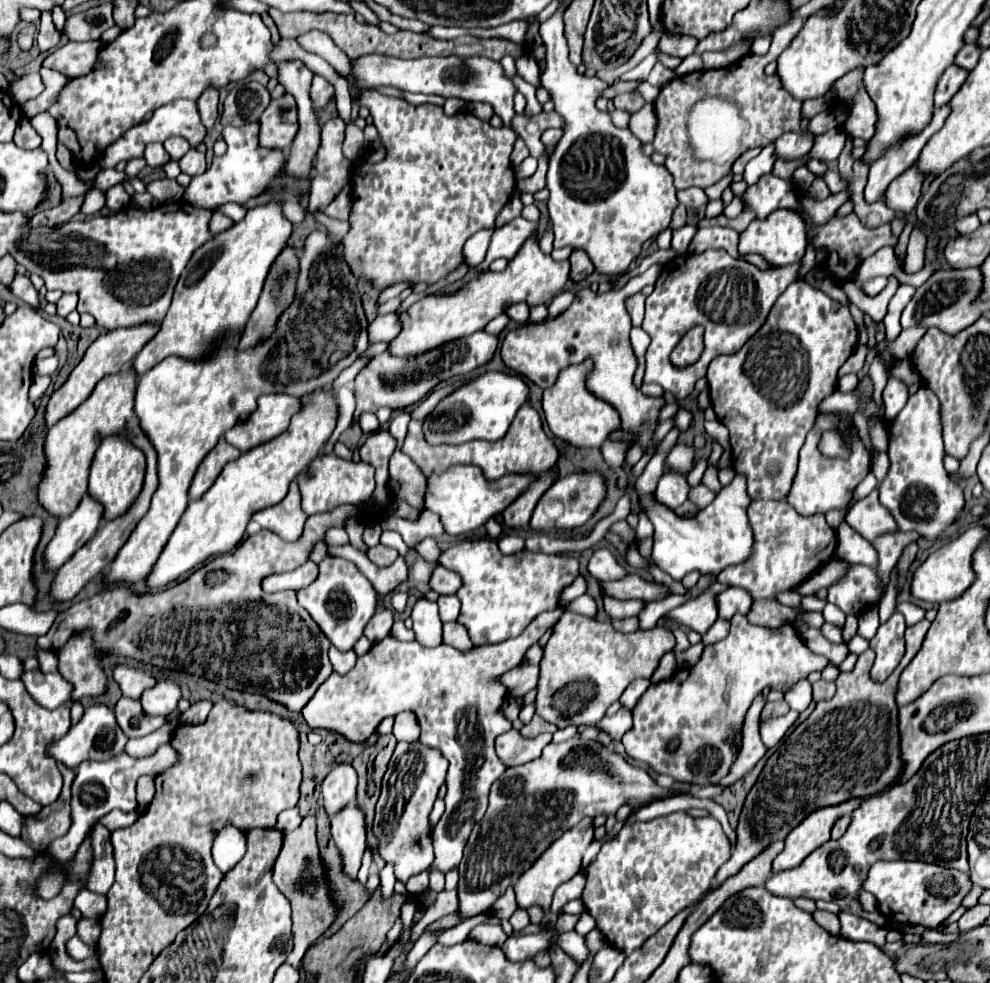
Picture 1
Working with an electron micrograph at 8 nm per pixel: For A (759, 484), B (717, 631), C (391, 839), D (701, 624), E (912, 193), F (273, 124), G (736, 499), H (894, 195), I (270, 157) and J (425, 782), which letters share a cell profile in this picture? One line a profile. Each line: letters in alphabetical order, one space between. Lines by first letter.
A
B
C J
D
E H
F
G
I

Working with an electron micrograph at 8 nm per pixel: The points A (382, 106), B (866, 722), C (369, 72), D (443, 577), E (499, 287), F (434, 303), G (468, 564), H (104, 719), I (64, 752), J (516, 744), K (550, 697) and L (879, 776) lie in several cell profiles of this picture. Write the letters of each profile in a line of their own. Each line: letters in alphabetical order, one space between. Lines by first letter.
A
B L
C
D
E F
G
H I
J
K

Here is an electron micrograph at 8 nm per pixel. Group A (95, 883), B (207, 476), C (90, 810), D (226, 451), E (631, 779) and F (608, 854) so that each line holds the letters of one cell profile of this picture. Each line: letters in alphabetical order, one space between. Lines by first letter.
A
B D
C
E
F

